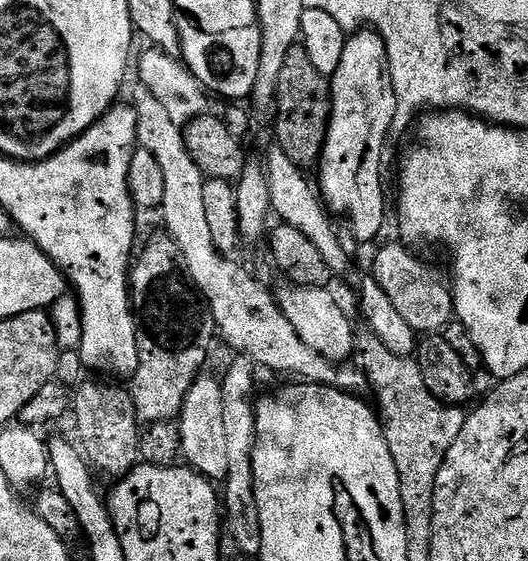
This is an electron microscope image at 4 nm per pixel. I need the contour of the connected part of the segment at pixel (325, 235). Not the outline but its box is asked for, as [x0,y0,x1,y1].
[264,148,346,275]

